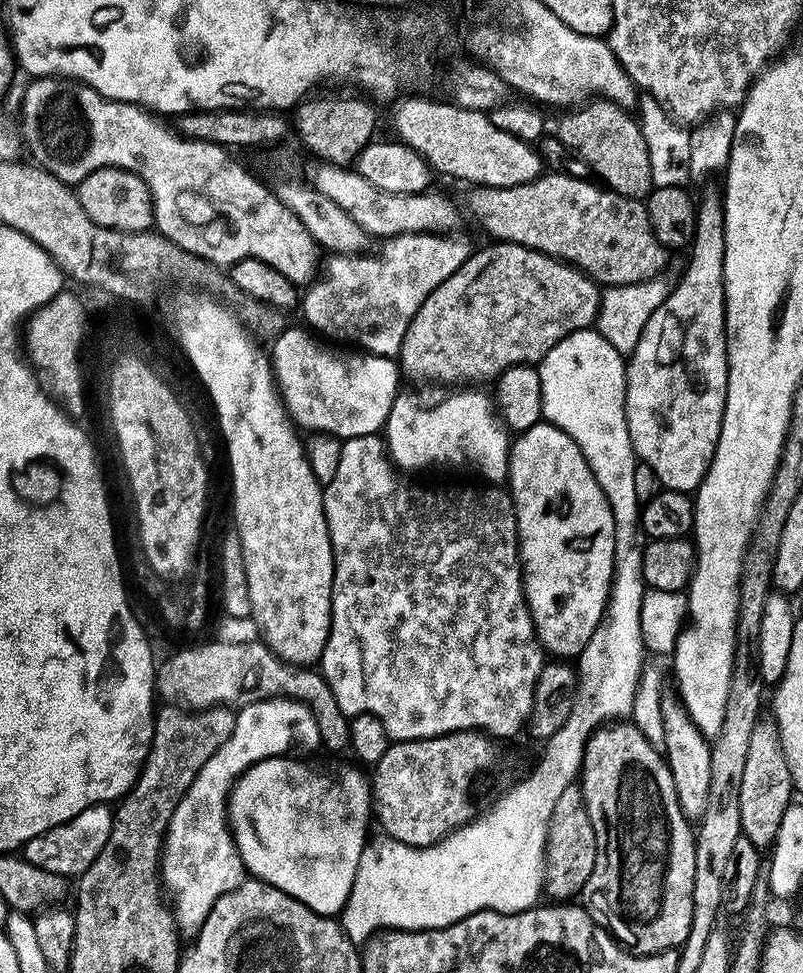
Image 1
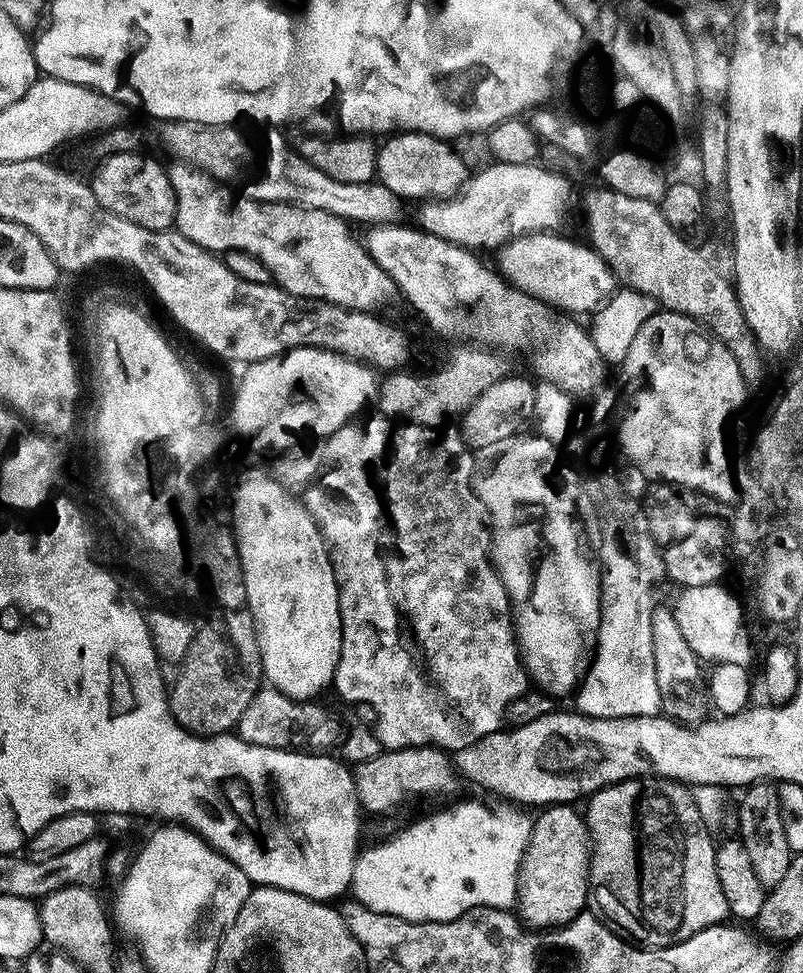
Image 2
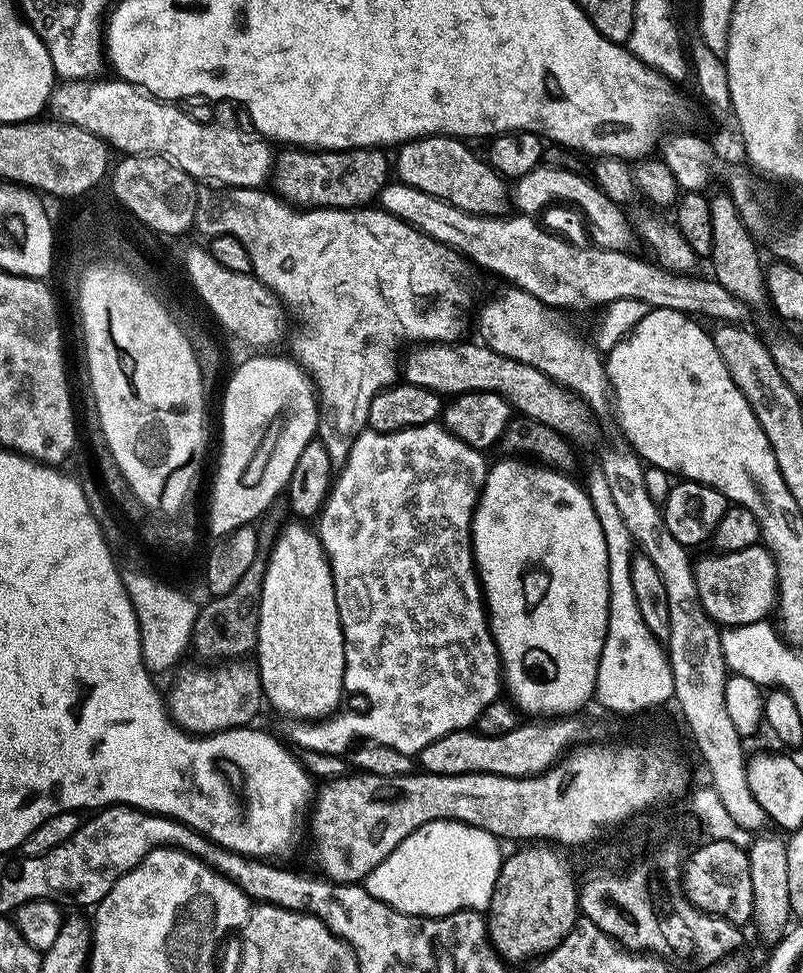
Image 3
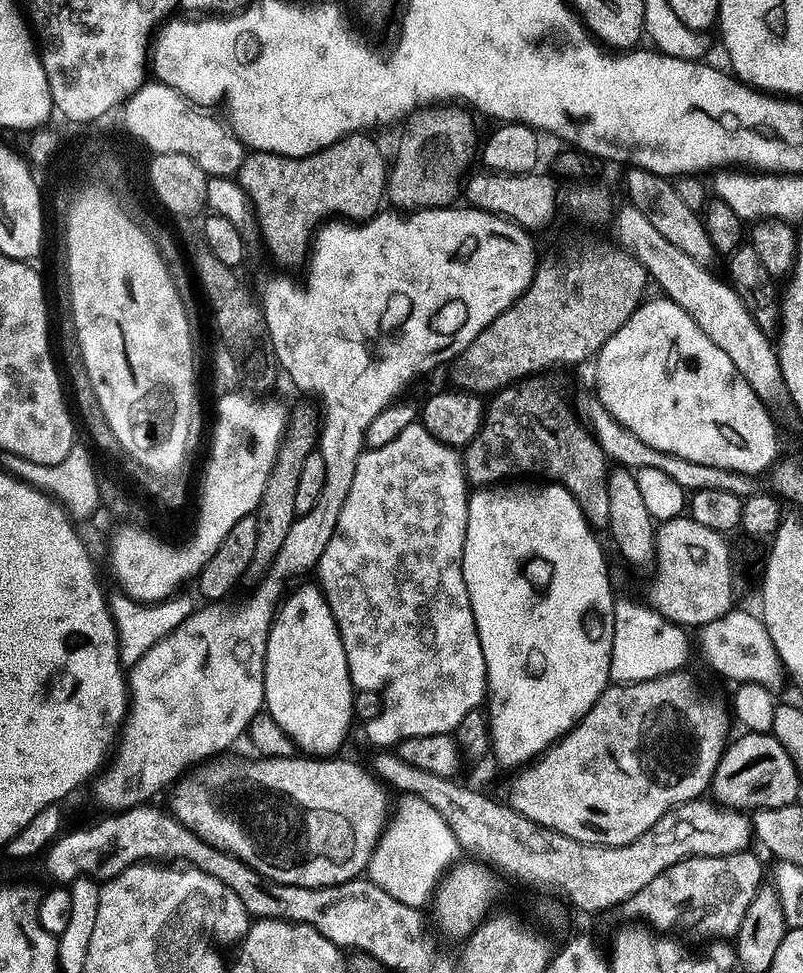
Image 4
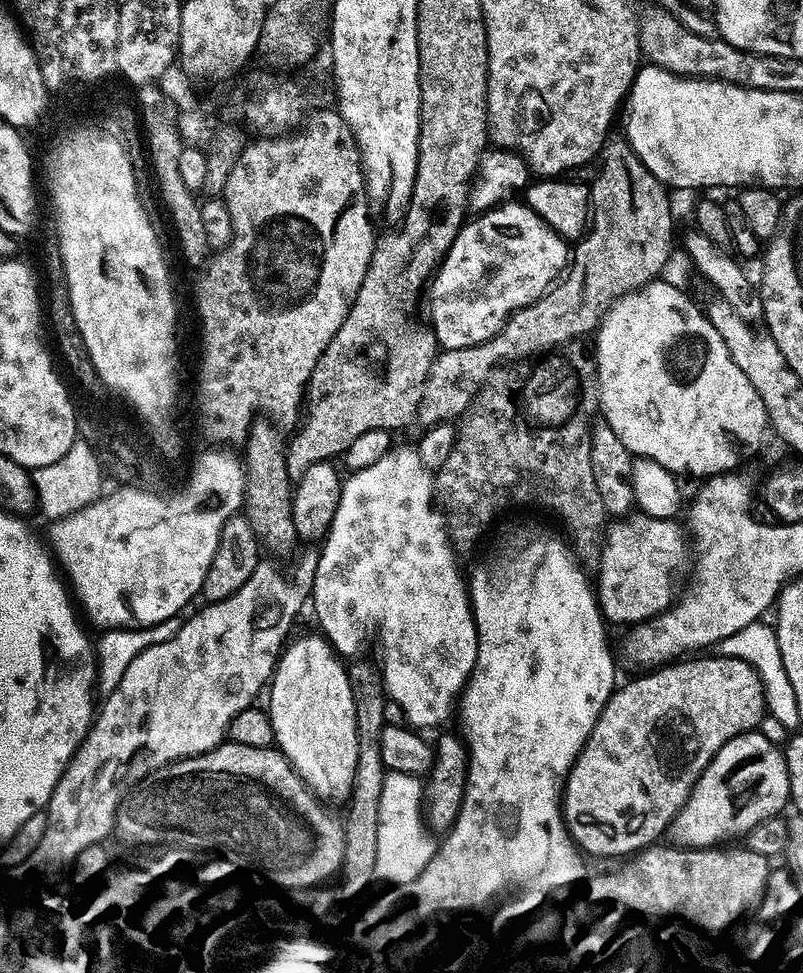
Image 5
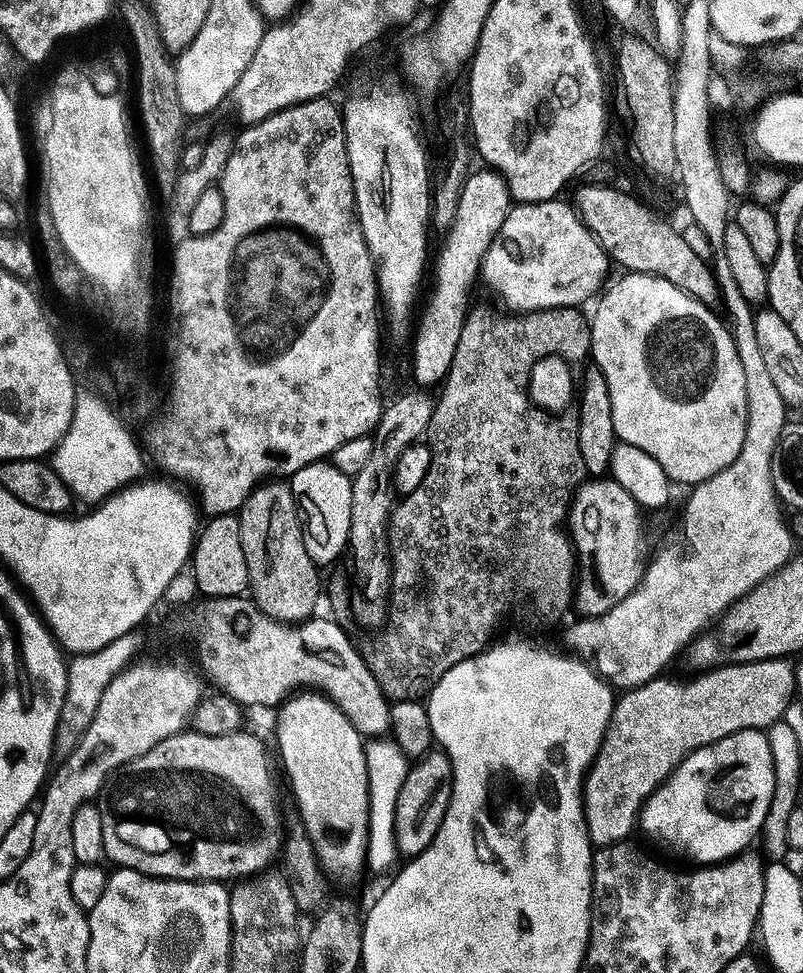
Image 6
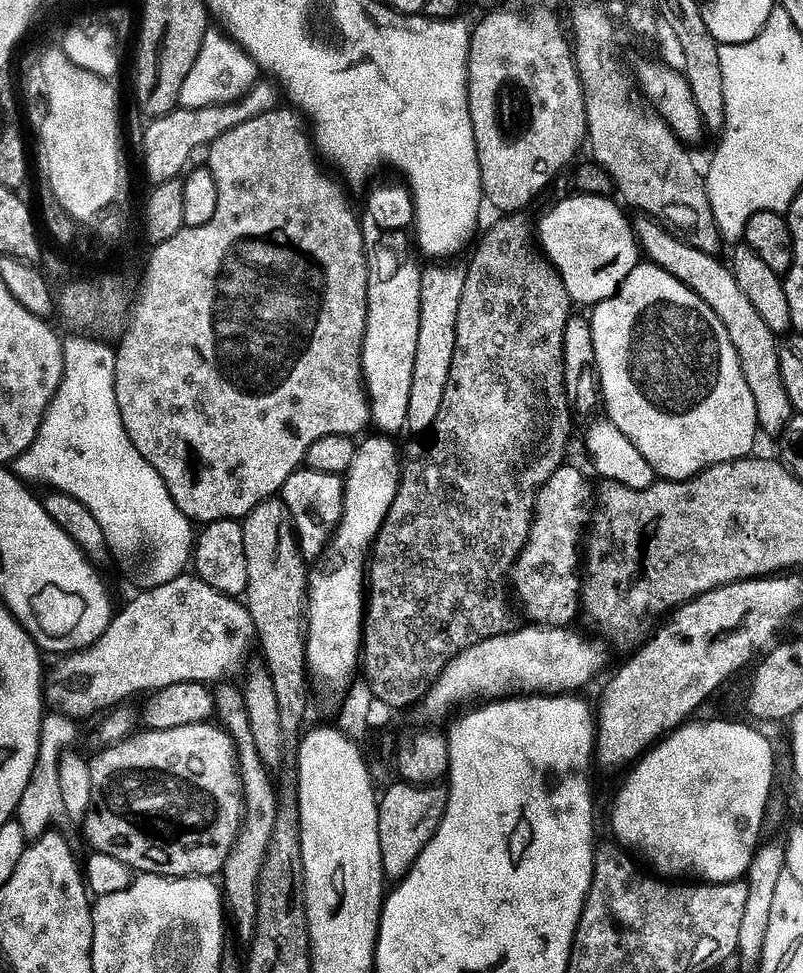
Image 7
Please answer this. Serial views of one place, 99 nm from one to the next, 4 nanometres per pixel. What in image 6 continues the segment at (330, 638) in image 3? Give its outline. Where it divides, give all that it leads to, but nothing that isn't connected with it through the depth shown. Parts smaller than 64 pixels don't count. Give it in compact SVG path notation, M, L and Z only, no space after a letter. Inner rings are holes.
M304 690L299 694L291 697L279 709L280 729L277 730L276 736L280 739L280 756L284 759L284 768L288 771L288 780L292 783L292 792L296 795L296 804L301 821L305 824L308 831L308 837L312 839L313 850L323 868L324 875L329 881L337 880L340 884L356 884L360 880L360 875L365 874L368 868L368 831L370 830L370 783L367 782L367 754L365 752L365 737L358 734L358 730L354 730L354 726L350 722L350 718L346 718L346 714L342 714L342 710L333 700L329 700L327 696L315 691Z

